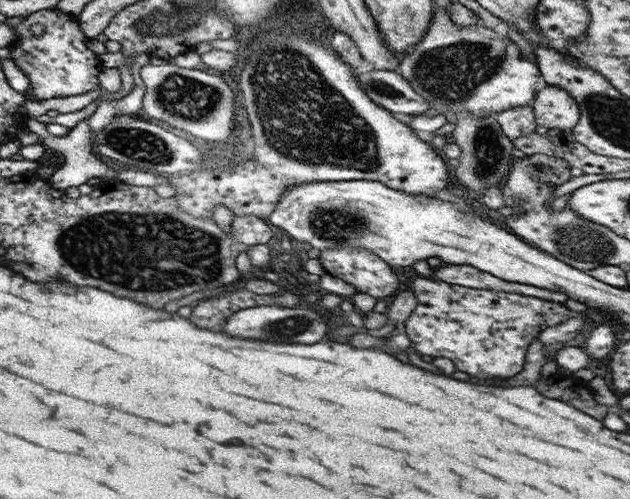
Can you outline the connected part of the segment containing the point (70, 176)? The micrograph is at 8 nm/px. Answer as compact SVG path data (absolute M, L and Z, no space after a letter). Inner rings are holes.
M34 118L26 120L26 127L29 131L35 133L35 135L38 135L41 145L47 145L47 147L59 151L63 155L63 166L55 169L47 179L50 187L64 190L66 187L77 187L81 183L86 183L89 179L99 176L103 176L105 180L114 179L116 171L113 168L111 169L110 165L103 164L102 160L94 158L91 154L93 132L87 126L87 119L79 121L75 126L67 129L65 135L60 137L49 134L45 130L45 125L43 123L40 124Z

